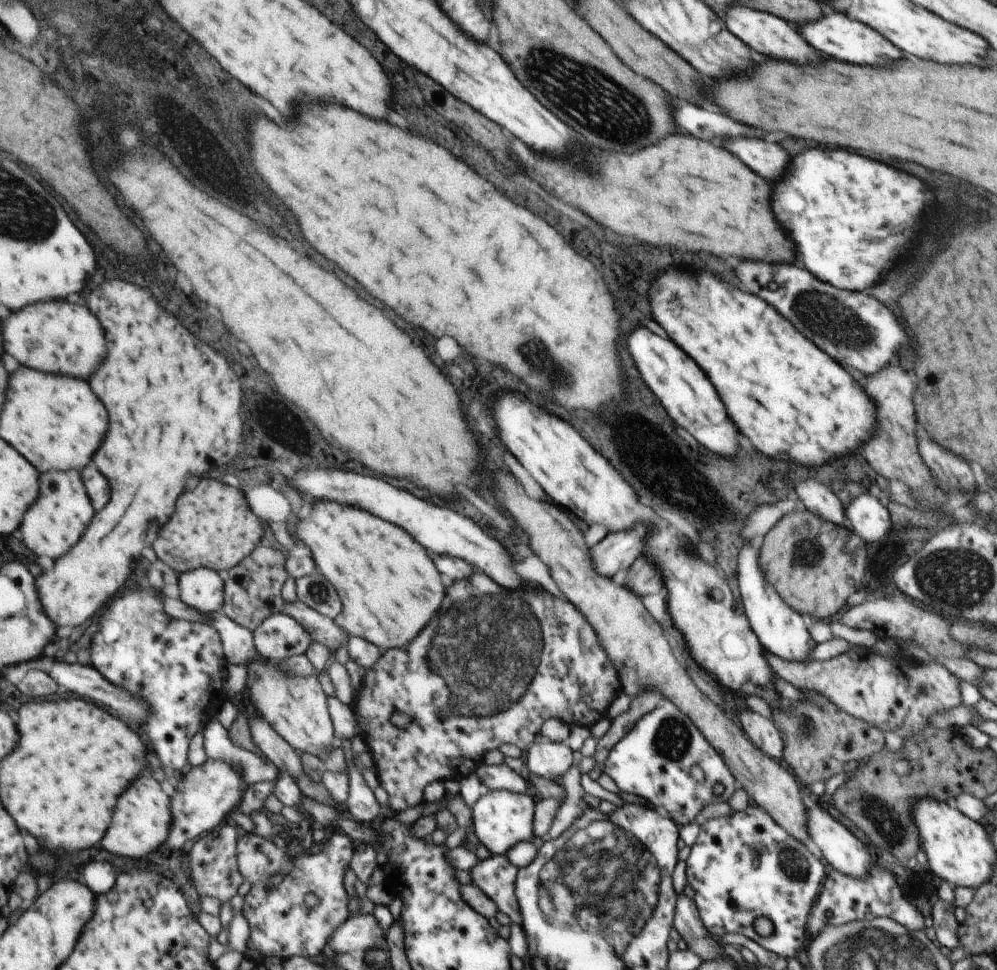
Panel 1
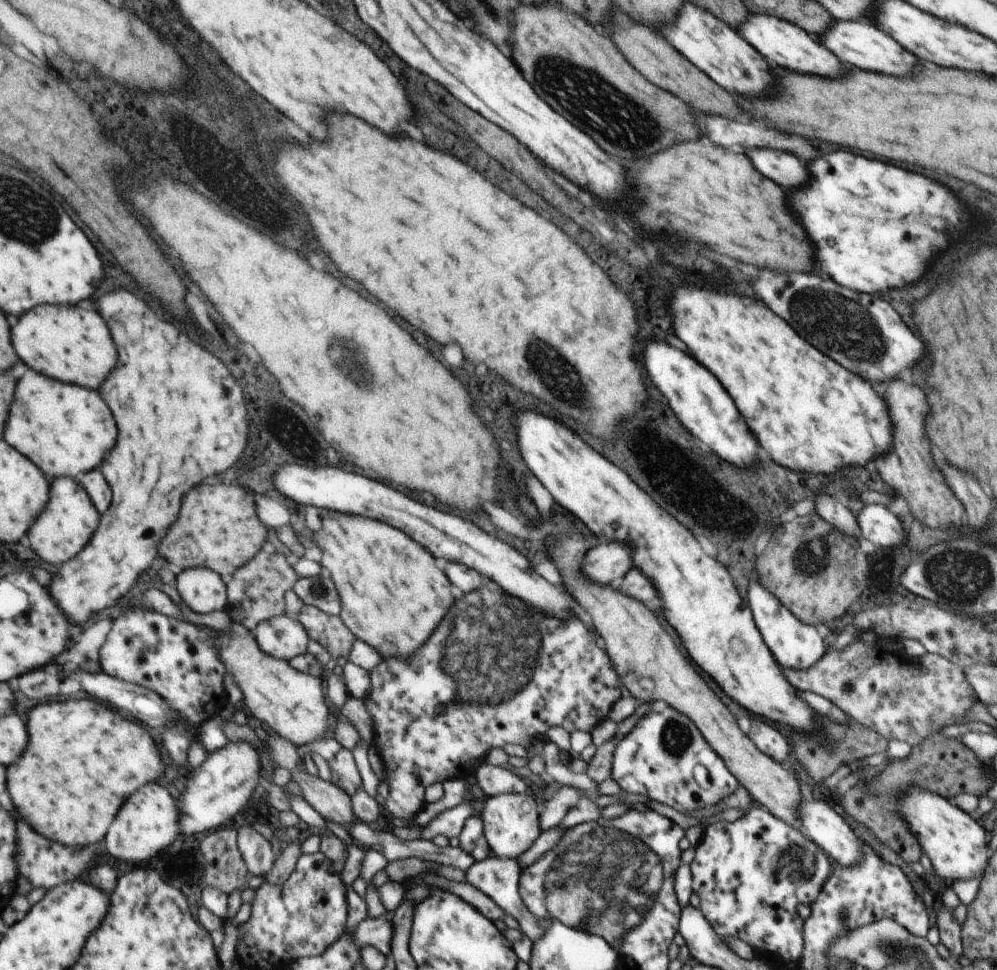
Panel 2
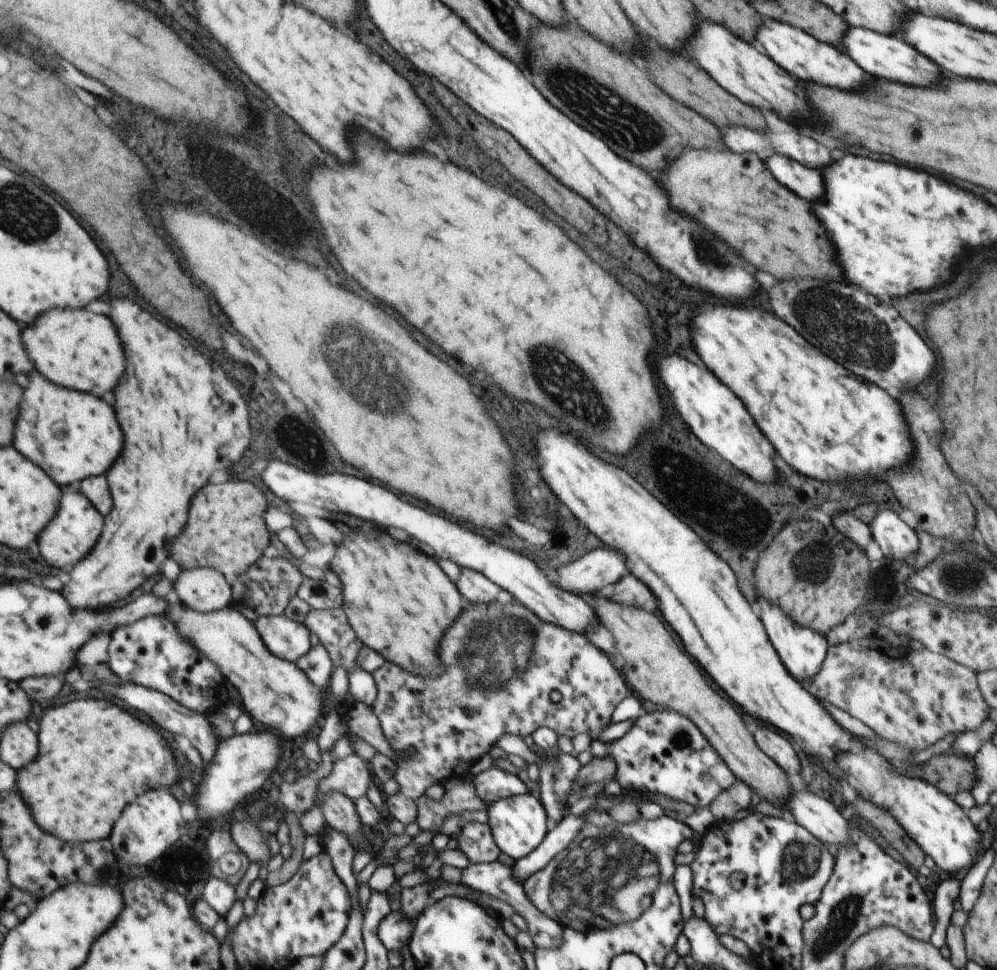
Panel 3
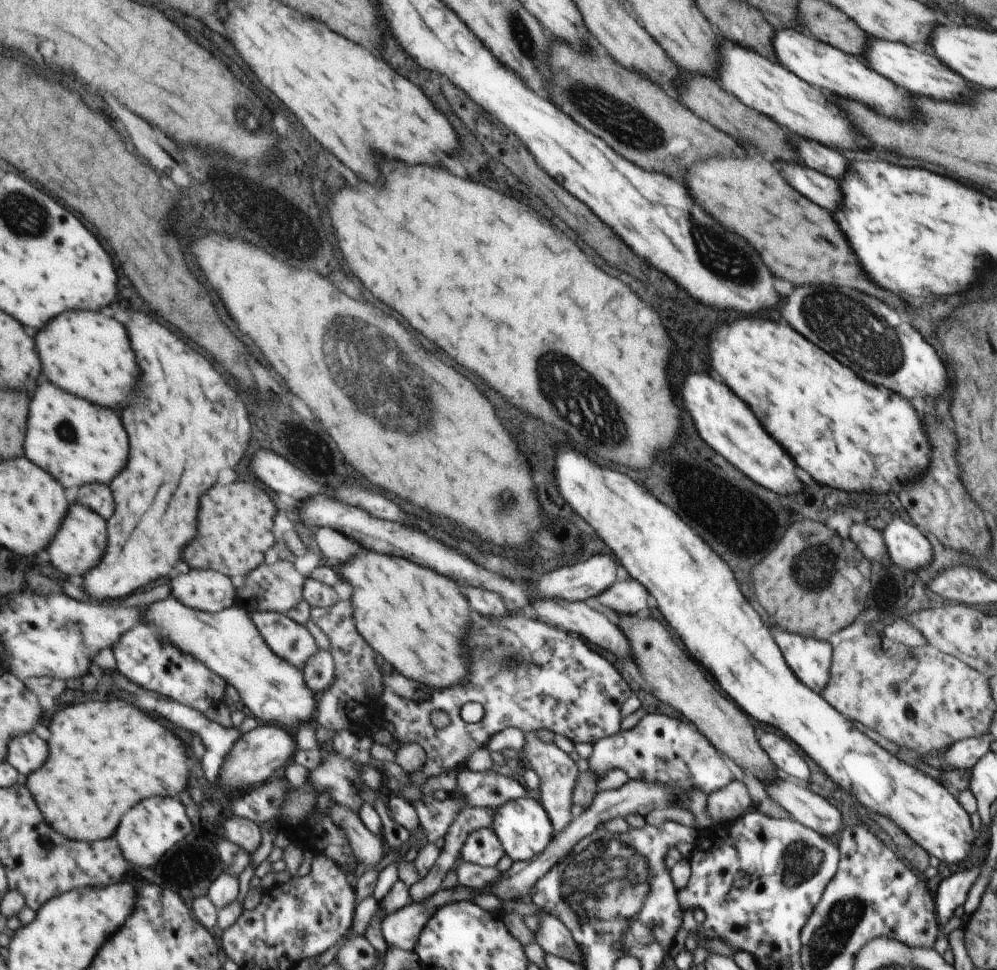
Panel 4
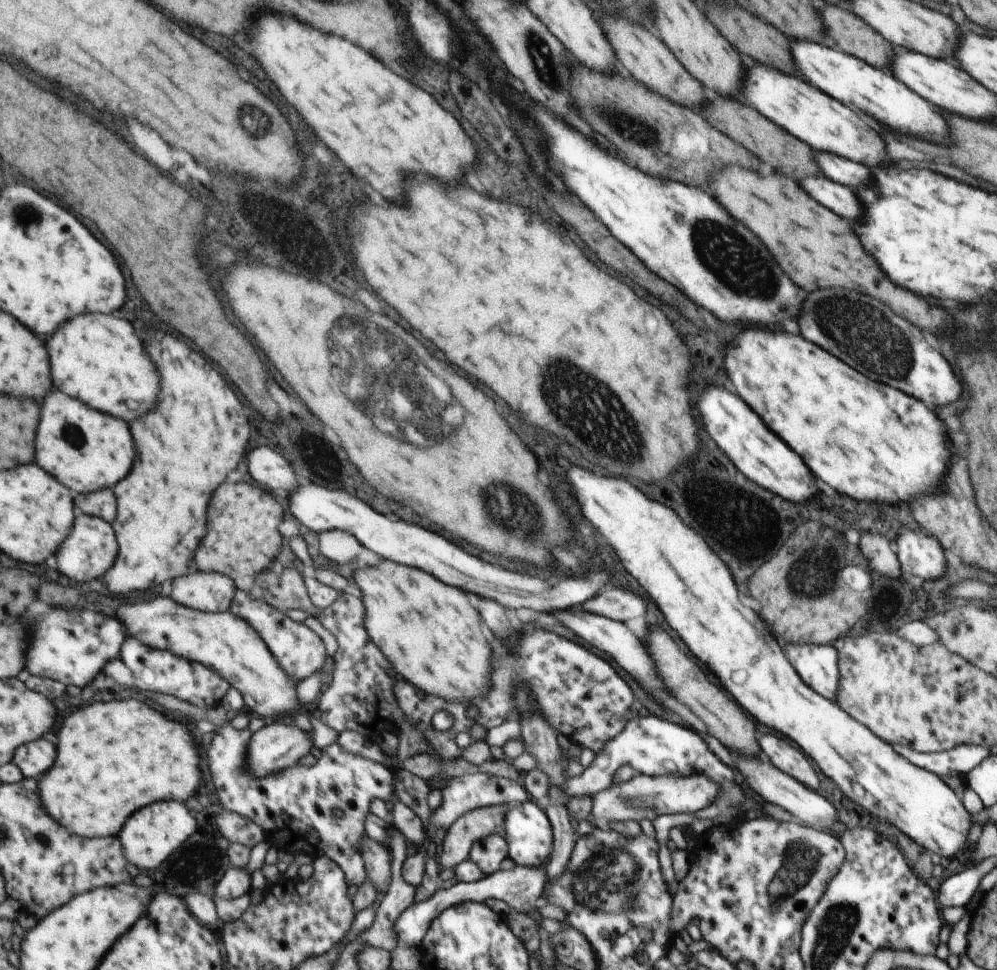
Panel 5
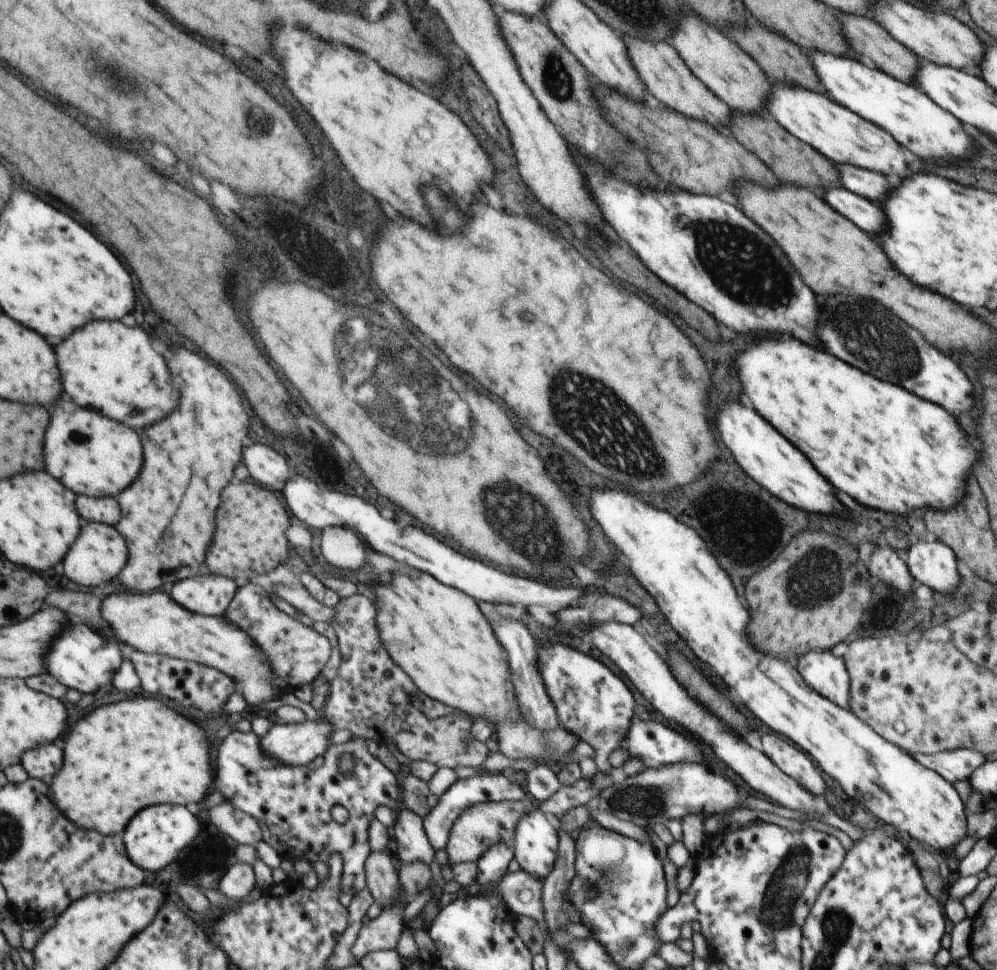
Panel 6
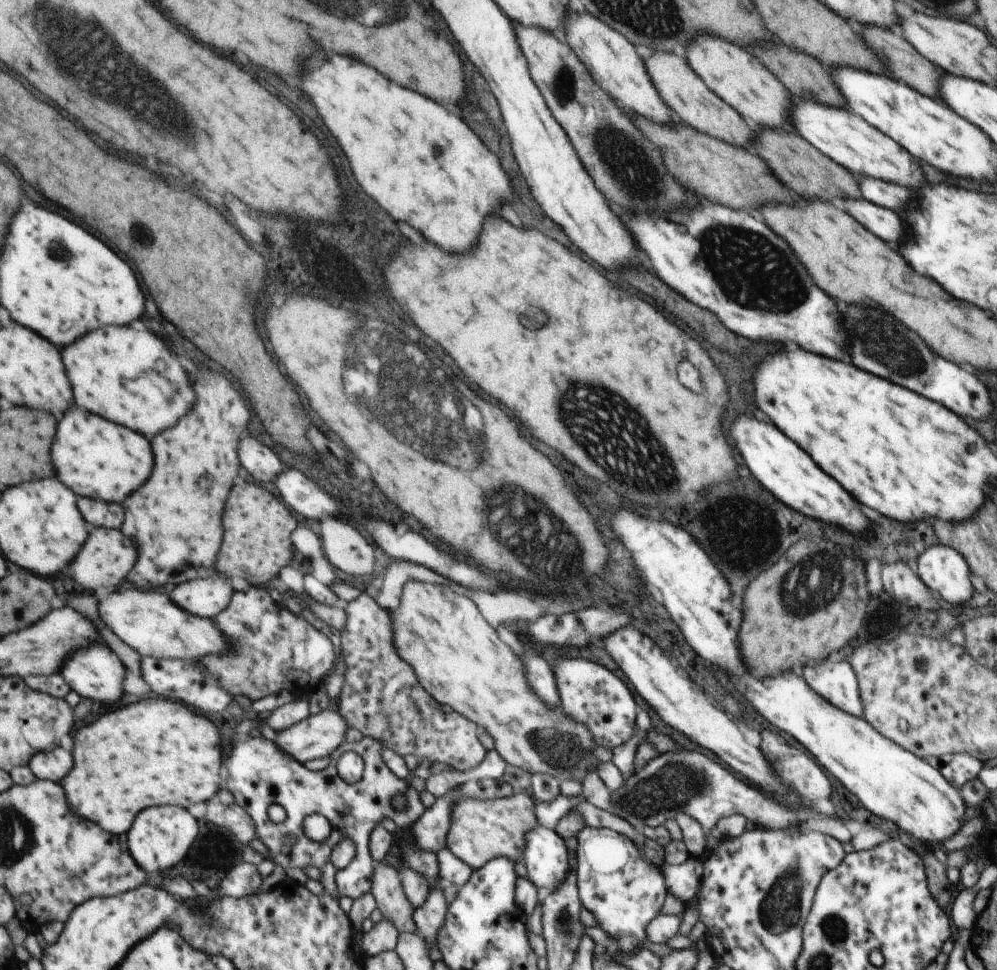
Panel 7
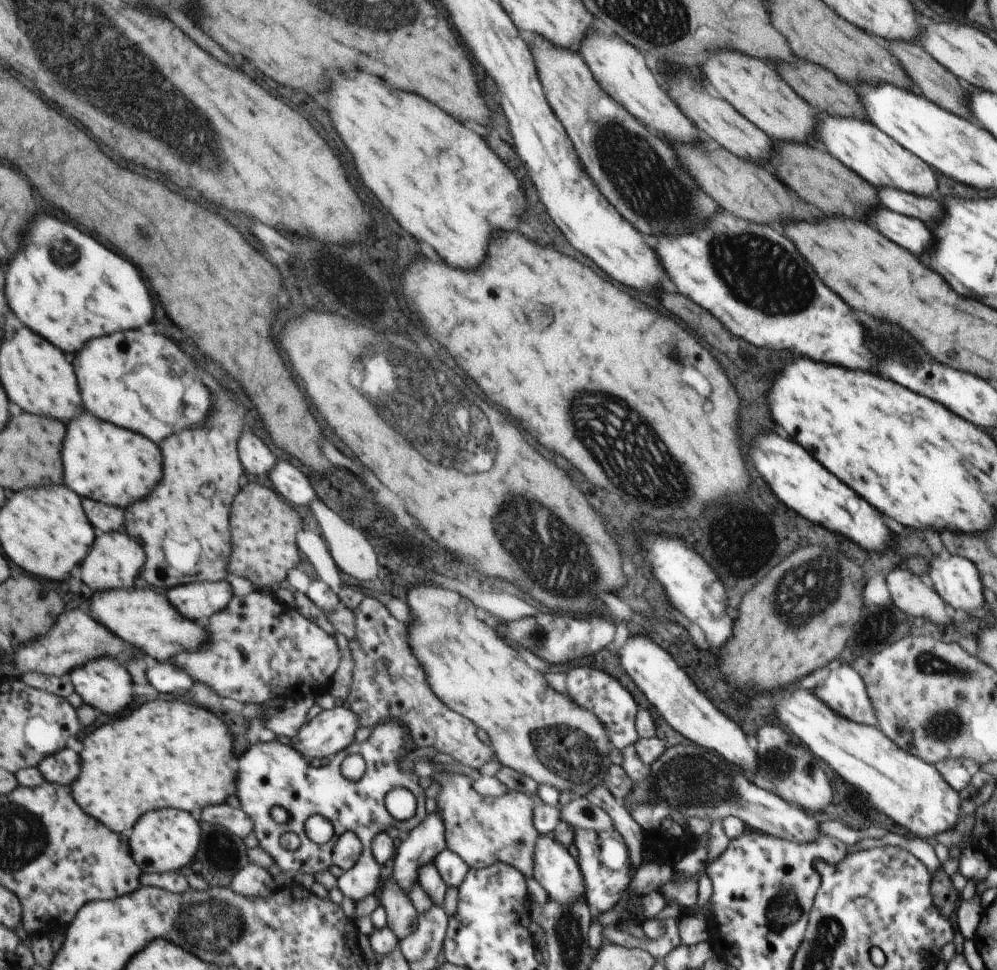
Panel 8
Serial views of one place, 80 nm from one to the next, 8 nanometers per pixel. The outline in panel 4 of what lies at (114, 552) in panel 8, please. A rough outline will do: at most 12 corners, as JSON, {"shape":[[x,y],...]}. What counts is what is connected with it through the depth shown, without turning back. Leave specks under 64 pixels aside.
{"shape":[[77,502],[47,552],[83,576],[109,544],[107,520]]}

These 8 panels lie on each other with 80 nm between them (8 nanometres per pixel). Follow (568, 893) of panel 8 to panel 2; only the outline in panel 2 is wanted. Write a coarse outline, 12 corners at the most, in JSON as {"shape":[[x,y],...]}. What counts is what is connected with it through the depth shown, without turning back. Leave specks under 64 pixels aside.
{"shape":[[525,793],[486,797],[477,811],[495,857],[517,859],[539,838]]}

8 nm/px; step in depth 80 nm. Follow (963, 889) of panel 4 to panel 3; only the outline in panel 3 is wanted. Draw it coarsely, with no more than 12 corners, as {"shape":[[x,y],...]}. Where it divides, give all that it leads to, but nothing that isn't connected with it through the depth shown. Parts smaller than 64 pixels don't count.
{"shape":[[961,878],[941,881],[933,894],[935,948],[946,944],[946,928],[958,900]]}

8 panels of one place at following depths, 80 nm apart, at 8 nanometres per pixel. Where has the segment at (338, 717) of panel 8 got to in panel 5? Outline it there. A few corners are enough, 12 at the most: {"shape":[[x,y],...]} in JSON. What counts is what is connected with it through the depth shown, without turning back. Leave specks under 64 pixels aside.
{"shape":[[283,722],[255,732],[246,769],[258,777],[292,770],[313,733]]}

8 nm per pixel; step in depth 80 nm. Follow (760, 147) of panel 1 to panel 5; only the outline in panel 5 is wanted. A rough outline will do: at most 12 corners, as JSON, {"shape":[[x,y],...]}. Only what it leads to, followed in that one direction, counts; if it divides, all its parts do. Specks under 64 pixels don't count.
{"shape":[[803,178],[801,188],[837,216],[863,214],[847,186],[827,178]]}

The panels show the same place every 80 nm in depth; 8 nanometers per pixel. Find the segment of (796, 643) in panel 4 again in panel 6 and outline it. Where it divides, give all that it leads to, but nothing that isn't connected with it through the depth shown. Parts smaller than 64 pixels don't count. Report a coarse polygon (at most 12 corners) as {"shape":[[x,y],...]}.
{"shape":[[807,650],[795,665],[809,688],[850,708],[850,676],[841,657]]}

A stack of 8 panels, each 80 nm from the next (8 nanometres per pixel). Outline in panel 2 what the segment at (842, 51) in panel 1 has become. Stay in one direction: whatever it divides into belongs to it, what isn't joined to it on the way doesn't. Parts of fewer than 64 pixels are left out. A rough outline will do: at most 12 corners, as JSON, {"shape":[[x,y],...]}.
{"shape":[[833,22],[845,64],[907,76],[917,58],[869,22]]}

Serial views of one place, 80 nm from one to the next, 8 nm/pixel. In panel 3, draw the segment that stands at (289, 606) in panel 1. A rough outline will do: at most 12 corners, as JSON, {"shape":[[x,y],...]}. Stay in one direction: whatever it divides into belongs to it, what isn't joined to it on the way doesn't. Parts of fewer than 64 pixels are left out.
{"shape":[[344,606],[312,608],[304,623],[333,668],[359,668],[363,644]]}

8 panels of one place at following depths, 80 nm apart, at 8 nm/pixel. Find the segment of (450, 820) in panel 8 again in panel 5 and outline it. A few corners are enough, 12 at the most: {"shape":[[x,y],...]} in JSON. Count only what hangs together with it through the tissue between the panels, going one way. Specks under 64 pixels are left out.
{"shape":[[510,805],[465,812],[442,840],[443,868],[468,859],[475,841],[504,836]]}

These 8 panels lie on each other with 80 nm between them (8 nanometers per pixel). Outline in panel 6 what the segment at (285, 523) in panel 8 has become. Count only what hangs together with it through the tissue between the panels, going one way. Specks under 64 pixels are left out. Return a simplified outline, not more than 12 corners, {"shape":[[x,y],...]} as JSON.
{"shape":[[231,484],[209,570],[235,580],[289,560],[287,506]]}

